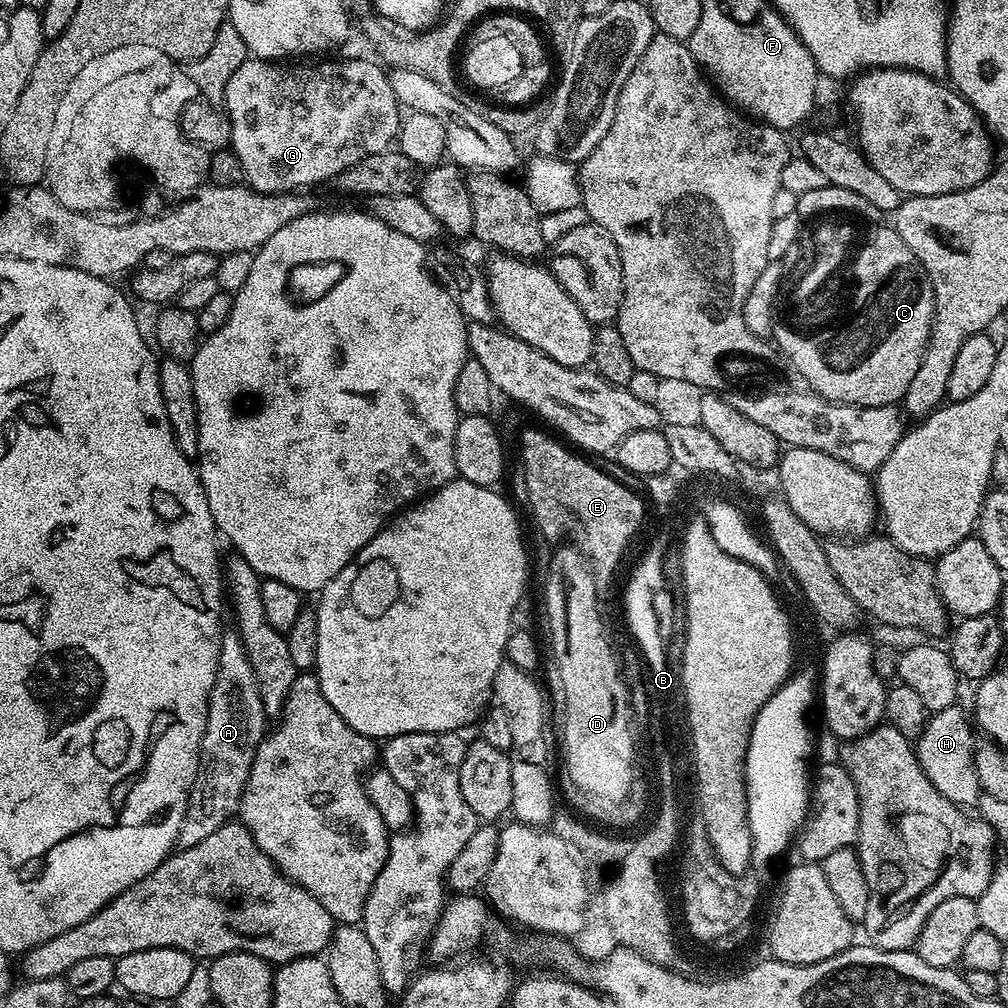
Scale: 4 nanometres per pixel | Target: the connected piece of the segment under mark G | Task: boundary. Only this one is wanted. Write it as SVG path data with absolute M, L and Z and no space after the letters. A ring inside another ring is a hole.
M249 58L226 82L223 111L232 127L230 150L242 162L247 187L256 192L308 190L311 184L331 182L342 170L350 170L354 162L362 162L370 154L389 151L388 143L397 139L402 109L394 98L388 72L375 59L328 59L332 58L321 59L321 64L300 62L297 68L287 68L284 62Z

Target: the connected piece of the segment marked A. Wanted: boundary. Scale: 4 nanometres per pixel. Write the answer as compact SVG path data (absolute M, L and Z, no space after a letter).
M236 630L225 631L220 638L218 670L208 699L206 730L202 734L200 765L194 786L188 795L186 814L178 830L176 848L189 849L214 834L239 813L240 799L250 778L254 754L266 735L266 717L254 668Z

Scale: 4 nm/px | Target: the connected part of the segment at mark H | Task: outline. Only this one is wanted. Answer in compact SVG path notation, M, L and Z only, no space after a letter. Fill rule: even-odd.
M960 706L931 713L928 725L922 730L920 739L915 741L916 757L930 782L951 804L969 806L982 796L978 770L976 769L976 752L978 742L972 738L973 725L964 717Z

